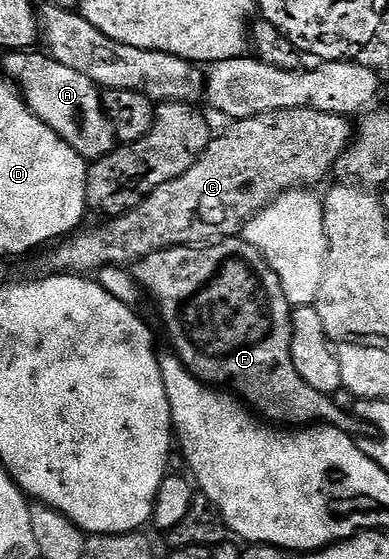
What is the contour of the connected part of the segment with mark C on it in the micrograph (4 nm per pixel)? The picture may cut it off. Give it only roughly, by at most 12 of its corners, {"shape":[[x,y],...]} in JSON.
{"shape":[[308,106],[235,119],[178,180],[57,241],[92,276],[239,235],[354,137]]}

